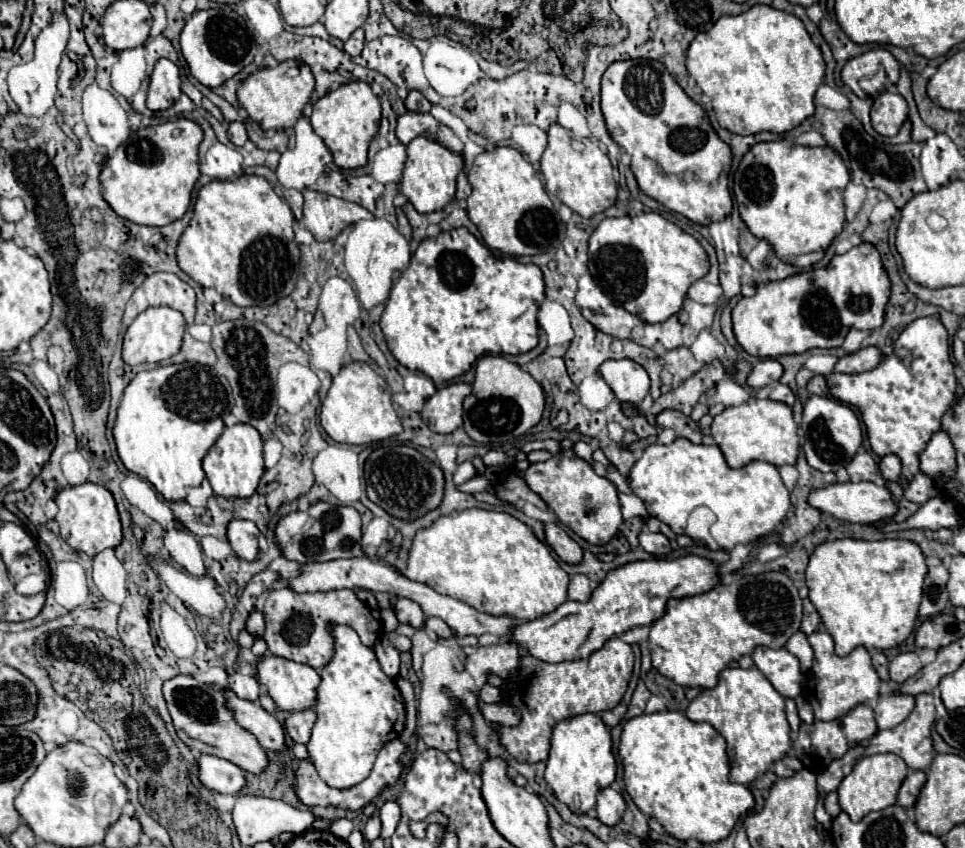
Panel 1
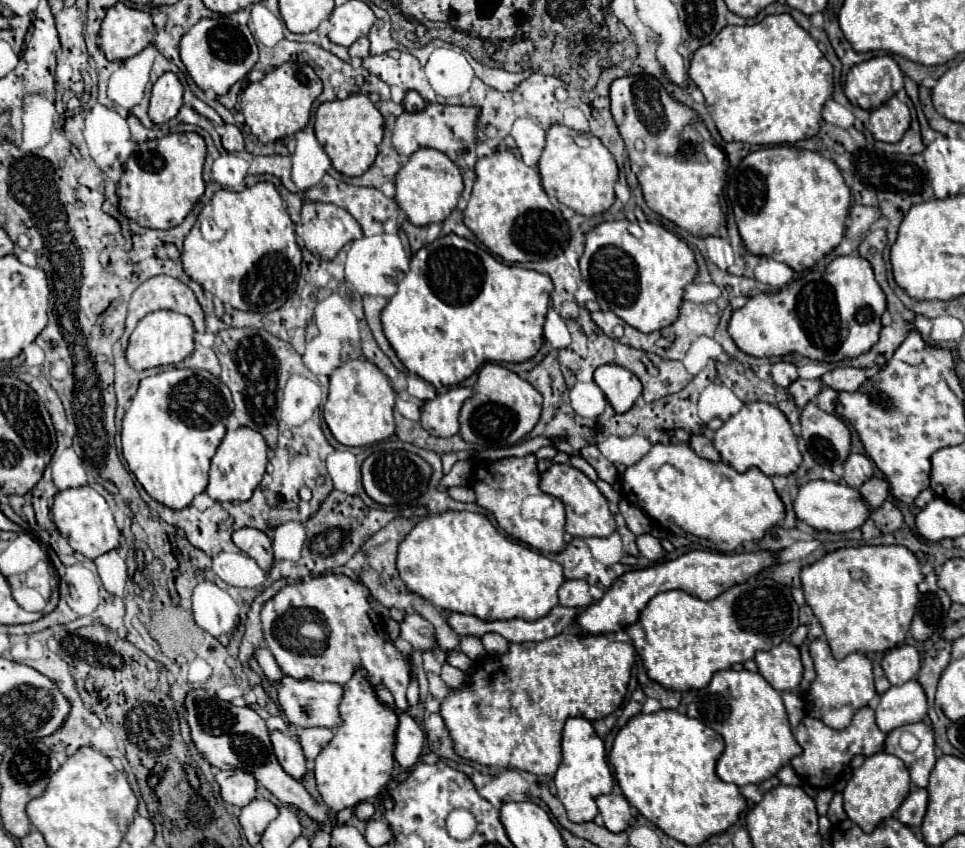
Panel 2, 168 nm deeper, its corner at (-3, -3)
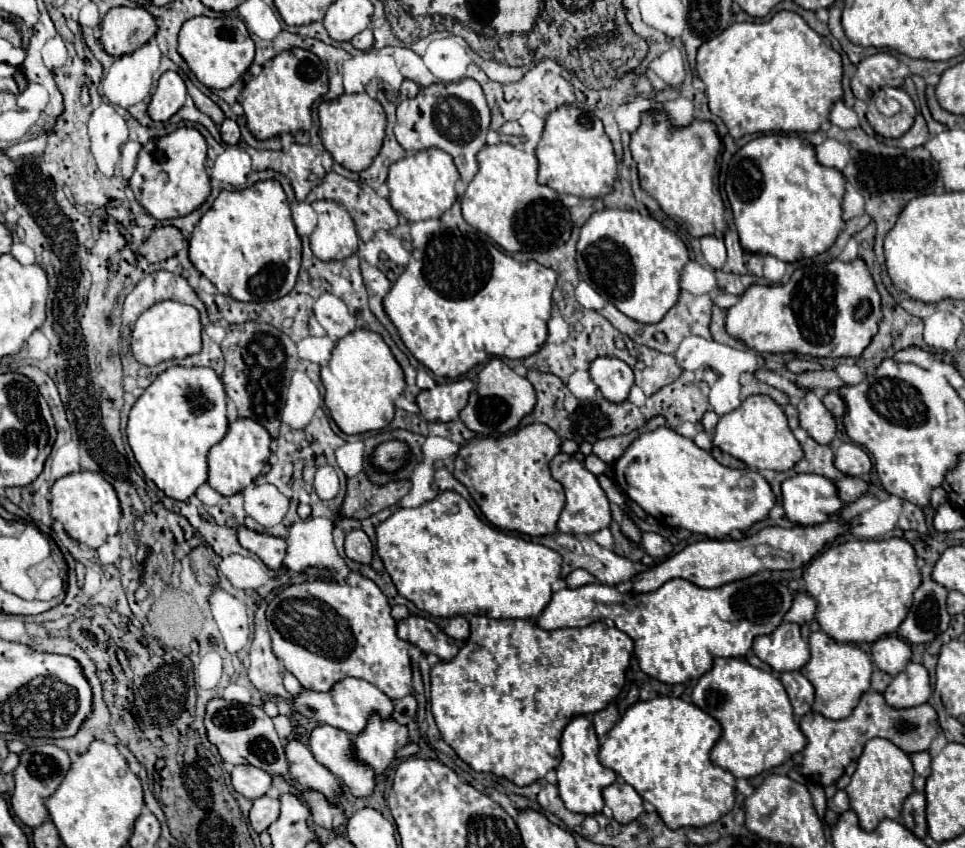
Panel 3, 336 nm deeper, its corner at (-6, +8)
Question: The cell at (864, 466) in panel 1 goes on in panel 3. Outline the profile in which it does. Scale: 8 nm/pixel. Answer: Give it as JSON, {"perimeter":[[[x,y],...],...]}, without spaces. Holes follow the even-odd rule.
{"perimeter":[[[841,444],[839,450],[835,452],[835,460],[833,460],[835,468],[847,476],[859,476],[865,478],[871,472],[871,460],[867,456],[867,452],[857,446],[857,444]]]}

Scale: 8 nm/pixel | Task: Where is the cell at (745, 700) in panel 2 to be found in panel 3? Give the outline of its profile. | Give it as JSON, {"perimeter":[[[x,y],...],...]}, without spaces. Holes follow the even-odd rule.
{"perimeter":[[[715,658],[713,668],[699,678],[691,700],[719,720],[723,734],[709,758],[715,766],[731,772],[735,778],[751,778],[775,768],[801,752],[807,744],[807,738],[793,718],[781,680],[771,672],[751,666],[747,660]]]}

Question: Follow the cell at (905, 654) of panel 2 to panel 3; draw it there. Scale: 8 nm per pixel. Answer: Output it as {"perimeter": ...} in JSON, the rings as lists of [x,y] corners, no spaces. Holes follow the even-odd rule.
{"perimeter":[[[885,636],[873,644],[871,658],[879,670],[897,676],[911,660],[911,648],[897,636]]]}

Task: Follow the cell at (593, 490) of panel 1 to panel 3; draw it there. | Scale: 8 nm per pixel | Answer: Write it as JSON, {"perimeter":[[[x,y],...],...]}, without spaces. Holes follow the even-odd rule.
{"perimeter":[[[559,452],[551,460],[551,474],[565,490],[565,506],[557,520],[557,530],[565,534],[595,534],[611,524],[611,508],[605,492],[601,490],[597,478],[575,458],[569,454]]]}

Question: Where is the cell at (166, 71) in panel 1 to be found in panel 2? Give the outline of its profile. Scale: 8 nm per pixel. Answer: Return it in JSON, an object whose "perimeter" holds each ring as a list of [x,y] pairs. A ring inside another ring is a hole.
{"perimeter":[[[166,71],[152,87],[148,117],[154,123],[166,123],[172,117],[176,117],[176,113],[182,107],[182,93],[184,91],[182,91],[182,83],[178,81],[178,77]]]}

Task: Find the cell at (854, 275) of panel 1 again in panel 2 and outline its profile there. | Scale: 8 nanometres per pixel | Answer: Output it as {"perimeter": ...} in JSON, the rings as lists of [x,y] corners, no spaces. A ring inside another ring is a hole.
{"perimeter":[[[836,257],[820,275],[814,271],[806,271],[800,279],[794,279],[786,287],[782,287],[776,295],[756,295],[744,307],[732,313],[728,333],[738,345],[740,351],[752,357],[782,357],[786,353],[802,353],[804,357],[816,361],[840,361],[844,357],[856,357],[868,351],[882,329],[880,315],[886,309],[886,295],[880,289],[872,265],[864,257]]]}

